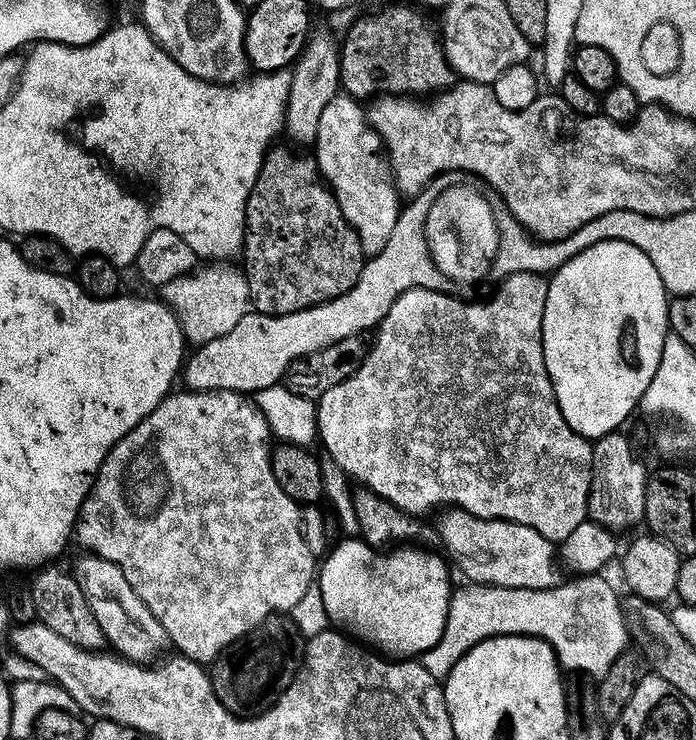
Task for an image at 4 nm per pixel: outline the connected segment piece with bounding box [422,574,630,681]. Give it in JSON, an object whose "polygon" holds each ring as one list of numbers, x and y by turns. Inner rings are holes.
{"polygon":[[580,574,572,581,561,582,553,588,542,590,526,590,525,588,493,588,486,584,469,583,465,592,457,591,453,595,448,609,446,626,442,630,442,638,436,645,422,654,422,663,435,680,443,681,454,670,456,661,468,651,469,647,491,636,536,636,544,640,556,651,556,659,561,669,573,668,573,673,587,674,592,678,604,676,609,666,622,655,630,644,628,627,624,624,621,601,616,600,616,592,604,581,600,574],[488,612,496,612,493,620,484,620]]}

